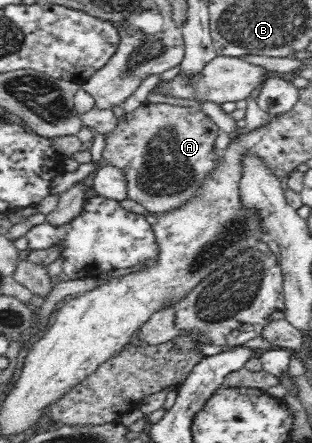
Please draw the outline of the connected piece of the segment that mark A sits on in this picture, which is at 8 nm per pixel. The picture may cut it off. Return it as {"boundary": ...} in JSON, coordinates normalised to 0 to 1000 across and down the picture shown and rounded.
{"boundary":[[[474,233],[404,257],[397,271],[343,305],[327,345],[330,372],[385,377],[407,397],[413,447],[465,465],[487,485],[564,479],[625,454],[679,391],[708,372],[715,339],[689,336],[702,284],[625,239]]]}

